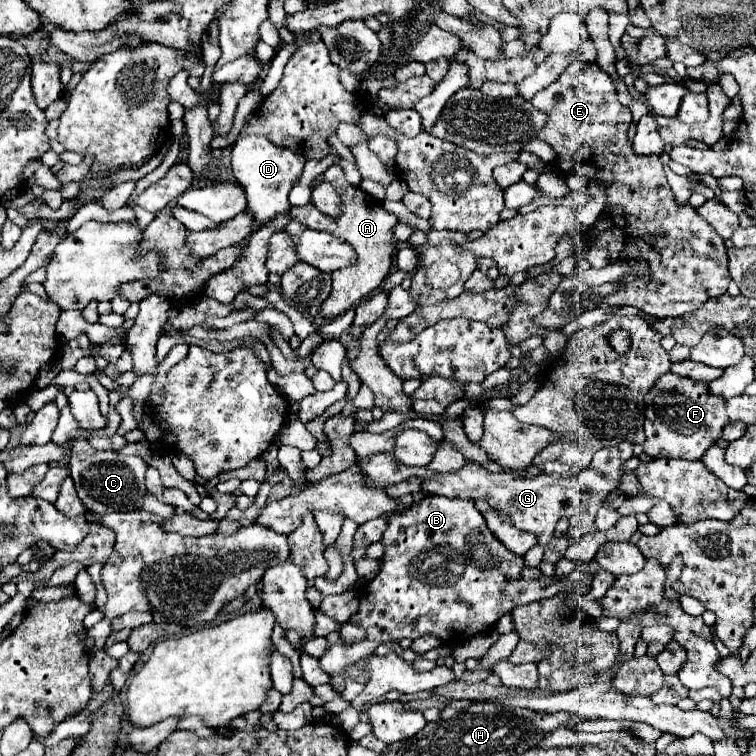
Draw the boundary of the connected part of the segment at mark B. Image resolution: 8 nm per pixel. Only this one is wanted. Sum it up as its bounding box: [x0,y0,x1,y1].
[320,497,590,675]

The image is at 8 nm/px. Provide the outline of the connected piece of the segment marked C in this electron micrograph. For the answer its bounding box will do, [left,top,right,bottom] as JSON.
[68,441,146,513]

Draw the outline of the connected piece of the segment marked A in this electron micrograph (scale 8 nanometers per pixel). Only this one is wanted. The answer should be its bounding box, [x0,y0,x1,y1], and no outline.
[290,165,398,319]

